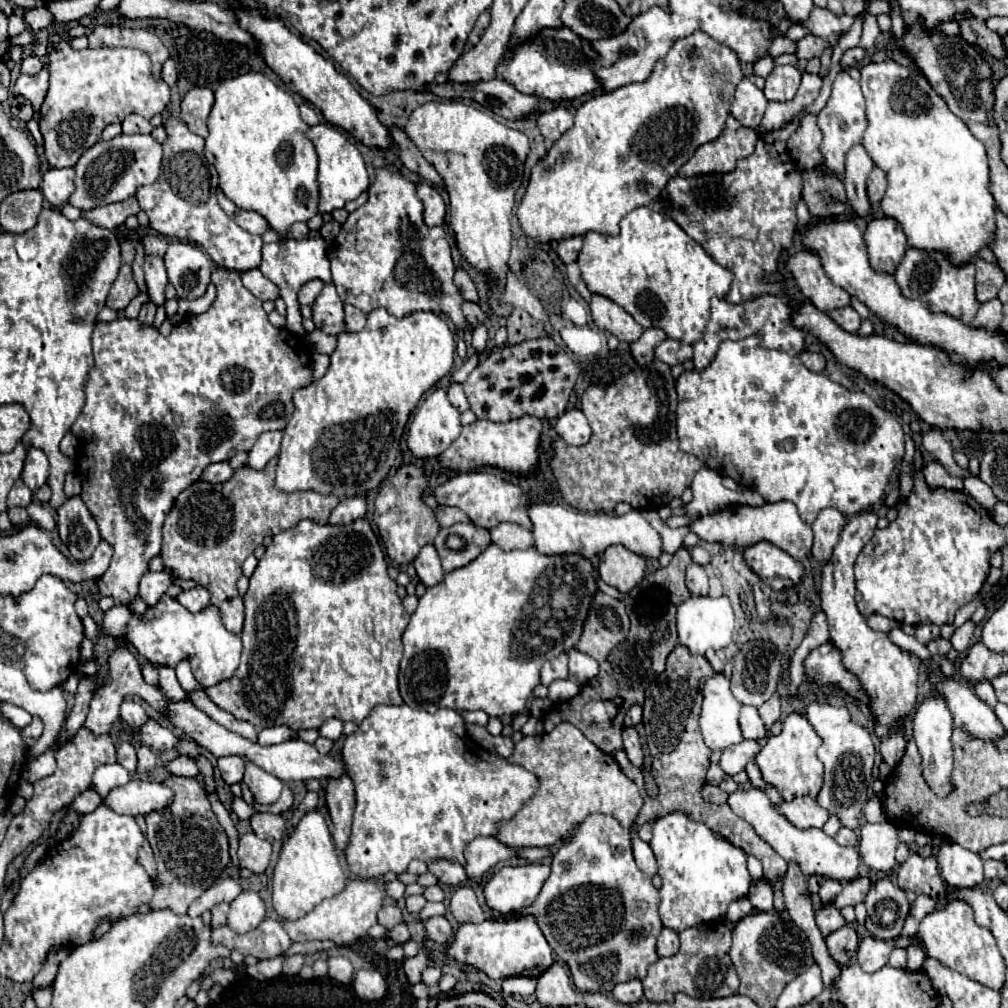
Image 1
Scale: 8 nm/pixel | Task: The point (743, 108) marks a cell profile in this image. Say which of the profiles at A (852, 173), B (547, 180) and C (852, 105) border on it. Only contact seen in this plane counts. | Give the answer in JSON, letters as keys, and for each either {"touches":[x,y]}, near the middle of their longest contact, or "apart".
{"A":"apart","B":{"touches":[733,94]},"C":"apart"}

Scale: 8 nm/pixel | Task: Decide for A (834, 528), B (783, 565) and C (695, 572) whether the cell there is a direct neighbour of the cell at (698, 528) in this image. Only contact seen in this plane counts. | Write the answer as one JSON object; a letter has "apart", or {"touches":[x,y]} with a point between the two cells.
{"A":{"touches":[812,540]},"B":{"touches":[773,545]},"C":"apart"}

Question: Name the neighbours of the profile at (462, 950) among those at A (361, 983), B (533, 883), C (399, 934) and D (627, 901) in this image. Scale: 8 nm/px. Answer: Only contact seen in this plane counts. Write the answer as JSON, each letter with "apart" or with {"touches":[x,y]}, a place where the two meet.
{"A":"apart","B":{"touches":[509,916]},"C":"apart","D":{"touches":[541,933]}}

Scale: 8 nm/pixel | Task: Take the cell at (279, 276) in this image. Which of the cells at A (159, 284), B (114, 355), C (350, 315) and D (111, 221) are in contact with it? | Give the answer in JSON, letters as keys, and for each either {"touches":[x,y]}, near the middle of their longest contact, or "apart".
{"A":"apart","B":{"touches":[292,334]},"C":"apart","D":"apart"}

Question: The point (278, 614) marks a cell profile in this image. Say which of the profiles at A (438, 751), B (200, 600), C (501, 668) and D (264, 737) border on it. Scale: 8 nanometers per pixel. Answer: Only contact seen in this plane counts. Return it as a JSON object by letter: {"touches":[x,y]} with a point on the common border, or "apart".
{"A":{"touches":[379,705]},"B":"apart","C":{"touches":[401,658]},"D":{"touches":[279,725]}}

